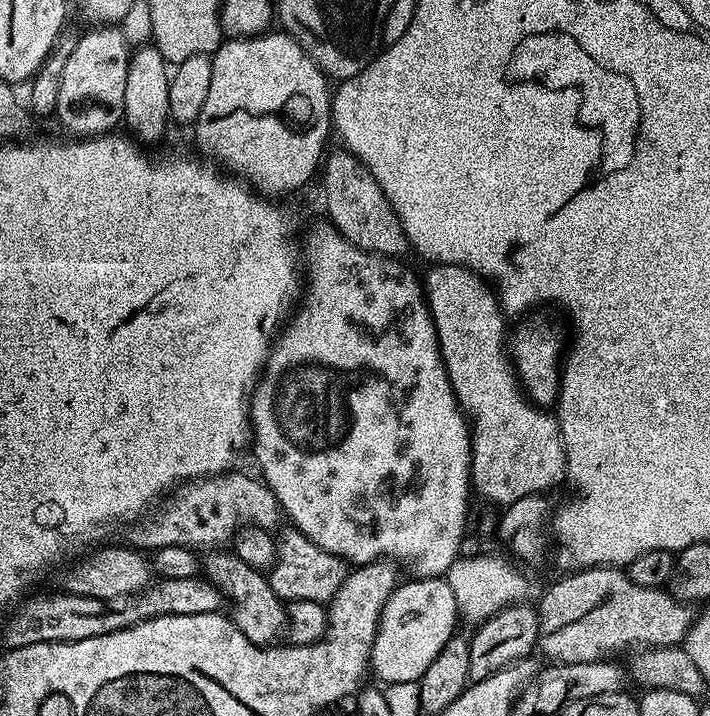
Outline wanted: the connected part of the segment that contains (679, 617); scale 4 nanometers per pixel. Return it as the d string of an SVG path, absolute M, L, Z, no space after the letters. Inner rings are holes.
M597 566L572 570L569 576L556 580L540 596L538 611L540 614L540 638L538 648L541 653L548 649L548 626L554 624L574 624L594 610L602 608L600 632L596 640L586 650L564 656L570 658L570 664L578 662L594 662L608 657L616 658L619 652L625 654L633 650L646 648L675 648L683 641L690 630L694 619L689 605L683 600L676 600L671 592L664 588L638 586L638 582L630 582L627 571L616 566Z

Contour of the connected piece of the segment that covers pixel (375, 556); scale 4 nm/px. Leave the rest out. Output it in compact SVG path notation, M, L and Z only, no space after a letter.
M323 223L314 225L309 230L308 237L305 240L303 237L302 268L306 273L306 283L302 288L302 299L299 301L295 311L291 313L286 327L275 337L274 343L268 353L268 361L264 363L264 370L260 373L260 379L257 380L255 388L250 393L250 428L254 433L256 460L260 463L261 470L264 471L262 473L262 479L267 484L268 489L276 496L283 515L287 519L288 516L292 519L289 521L291 521L298 531L306 534L306 538L310 538L310 542L322 546L322 550L326 550L330 554L342 558L349 565L359 566L361 564L373 564L375 560L390 560L400 566L409 564L412 567L411 575L416 578L422 576L444 576L450 570L452 563L460 559L462 555L462 549L460 547L464 544L464 531L468 528L468 496L470 497L470 485L472 483L472 433L470 431L469 421L466 419L466 413L456 401L456 395L450 386L450 378L444 369L444 359L440 356L440 347L438 346L436 331L434 330L434 322L428 309L428 302L424 299L424 285L421 277L419 275L415 276L403 264L405 262L403 259L394 256L377 256L374 252L362 250L358 246L351 244L337 228L332 227L331 223Z

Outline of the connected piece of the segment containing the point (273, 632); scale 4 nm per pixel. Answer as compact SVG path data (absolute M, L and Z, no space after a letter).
M216 550L207 556L209 558L204 562L206 578L220 589L231 603L232 600L236 603L232 612L230 611L230 619L235 627L240 629L252 644L260 647L270 646L279 641L276 639L280 635L283 637L288 628L287 609L283 601L274 594L267 577L259 569L246 564L235 551Z

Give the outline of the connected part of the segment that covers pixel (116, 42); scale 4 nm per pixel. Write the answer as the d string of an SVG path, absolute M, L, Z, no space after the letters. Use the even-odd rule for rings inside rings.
M92 26L89 32L81 35L74 46L73 53L66 61L65 70L62 71L62 86L58 93L57 106L54 113L55 119L60 119L60 124L65 128L65 133L80 138L85 135L88 128L88 115L92 112L92 120L96 123L95 131L100 134L107 133L118 124L118 101L126 98L126 68L130 55L130 45L123 36L121 29L116 26Z

